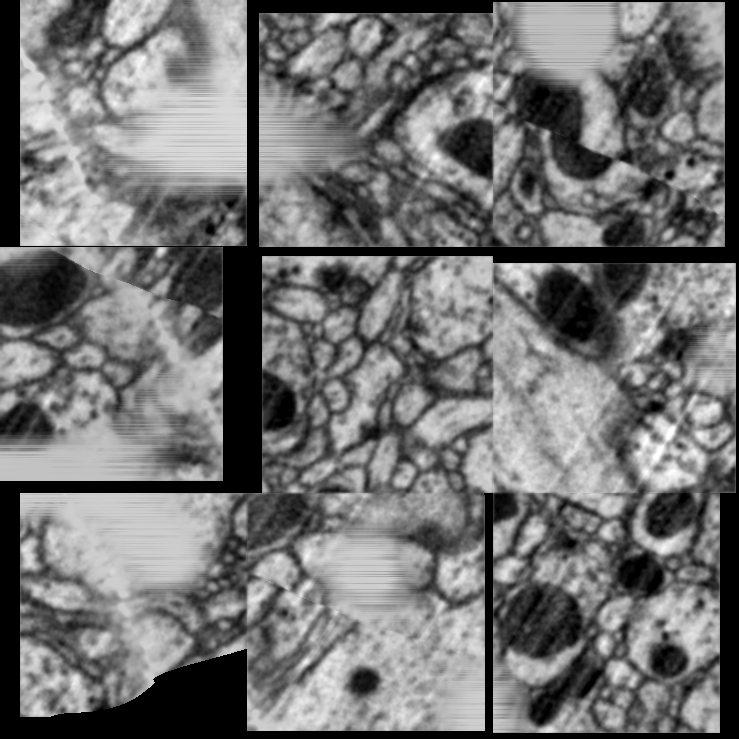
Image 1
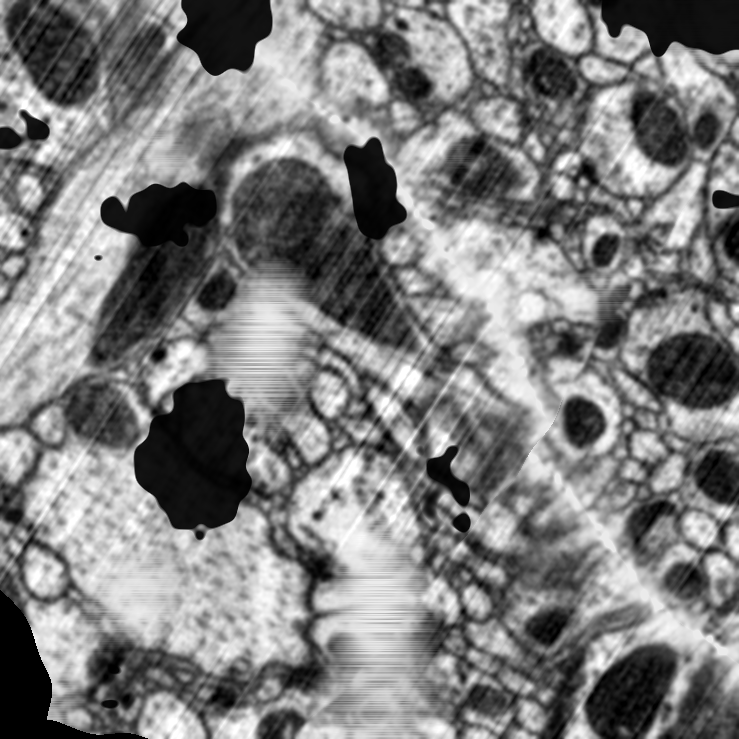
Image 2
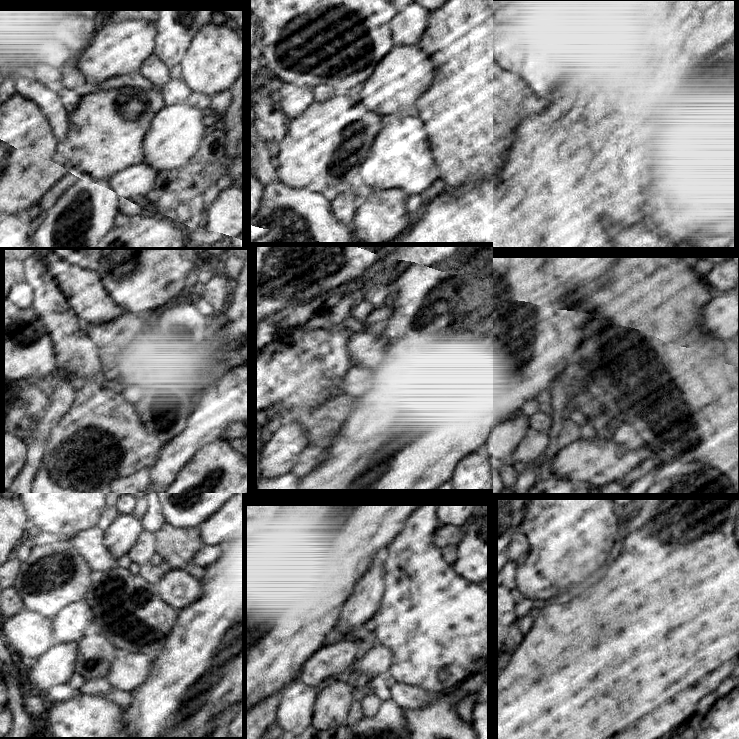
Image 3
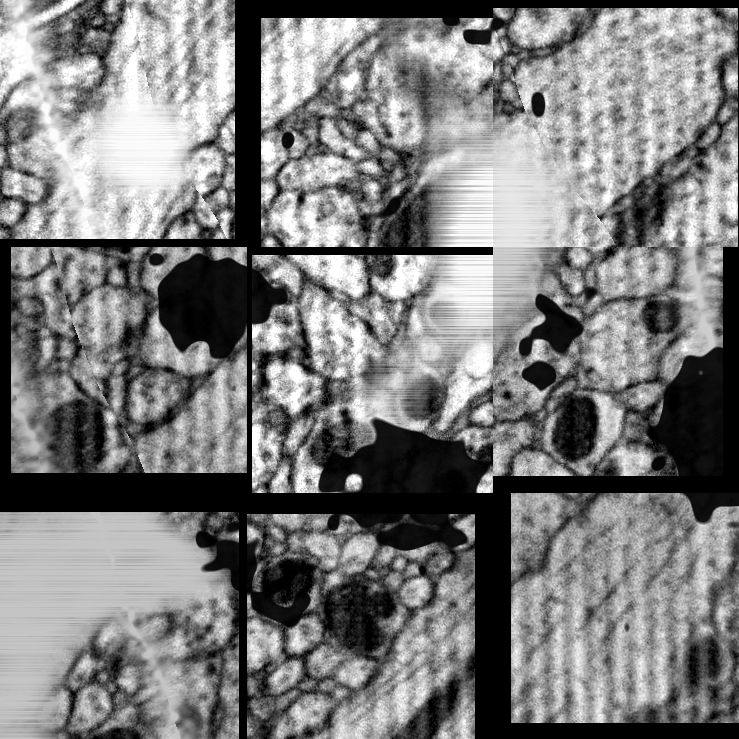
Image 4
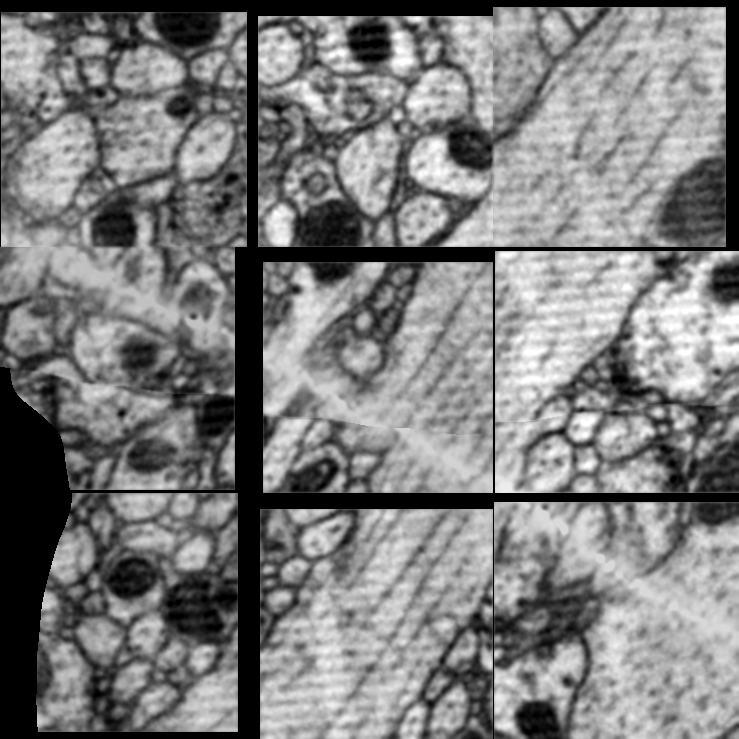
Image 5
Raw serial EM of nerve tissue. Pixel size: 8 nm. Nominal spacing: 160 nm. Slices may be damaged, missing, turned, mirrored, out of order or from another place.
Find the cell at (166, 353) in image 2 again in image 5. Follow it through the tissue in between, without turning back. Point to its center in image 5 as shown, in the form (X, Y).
(621, 437)

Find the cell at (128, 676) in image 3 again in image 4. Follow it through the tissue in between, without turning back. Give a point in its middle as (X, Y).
(353, 673)

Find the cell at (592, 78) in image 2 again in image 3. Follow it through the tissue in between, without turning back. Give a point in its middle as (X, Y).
(138, 180)

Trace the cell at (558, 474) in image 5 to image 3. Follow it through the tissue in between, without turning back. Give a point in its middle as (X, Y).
(473, 483)

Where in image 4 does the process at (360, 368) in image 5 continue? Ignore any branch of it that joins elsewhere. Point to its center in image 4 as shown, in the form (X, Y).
(85, 72)

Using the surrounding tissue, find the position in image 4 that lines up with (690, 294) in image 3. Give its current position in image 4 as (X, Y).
(731, 710)

